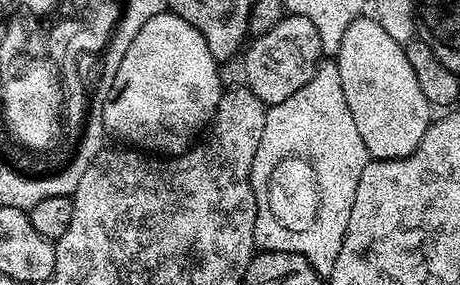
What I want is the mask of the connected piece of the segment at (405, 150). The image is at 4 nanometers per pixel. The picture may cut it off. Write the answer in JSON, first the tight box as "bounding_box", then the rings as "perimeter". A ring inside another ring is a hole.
{"bounding_box":[335,16,433,160],"perimeter":[[[360,16],[343,34],[335,61],[345,99],[370,157],[397,160],[410,156],[429,128],[433,108],[416,81],[404,45],[390,38],[377,20]]]}

